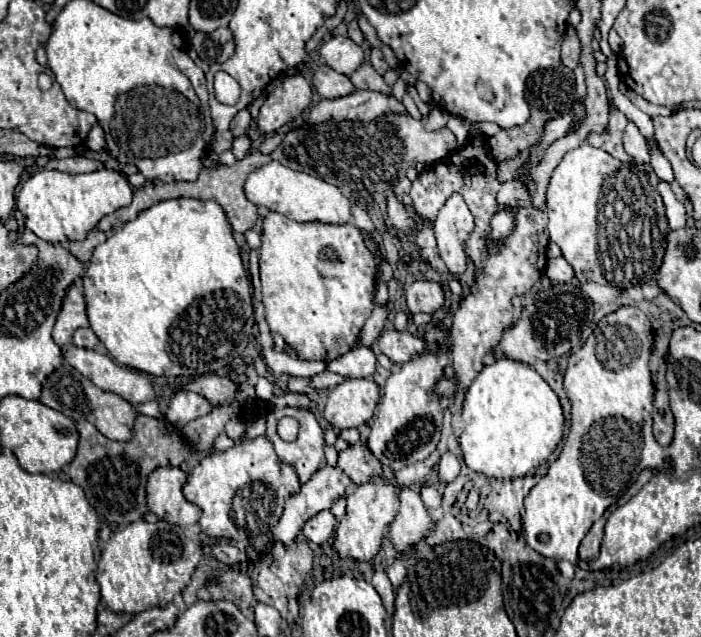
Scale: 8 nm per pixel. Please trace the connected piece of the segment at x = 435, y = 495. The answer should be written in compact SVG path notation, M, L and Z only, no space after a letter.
M422 487L420 495L422 495L422 501L424 501L424 505L428 509L436 509L442 503L442 497L440 497L440 493L434 487Z

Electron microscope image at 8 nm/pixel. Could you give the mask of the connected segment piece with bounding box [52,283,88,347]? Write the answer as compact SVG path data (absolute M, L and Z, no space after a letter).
M72 283L66 289L64 301L62 301L62 309L60 309L58 317L56 317L52 339L56 341L56 345L66 347L72 341L72 333L76 329L80 329L80 327L88 327L86 301L84 301L80 283Z

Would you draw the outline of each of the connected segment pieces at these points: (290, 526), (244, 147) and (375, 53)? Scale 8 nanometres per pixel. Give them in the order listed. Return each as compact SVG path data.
M326 465L326 467L318 469L318 471L310 477L310 481L304 483L302 489L286 501L284 513L282 513L282 517L280 517L280 523L278 523L276 529L272 531L270 541L272 541L272 543L284 543L284 545L296 541L296 537L300 535L302 525L304 525L312 515L316 515L318 511L330 509L330 507L334 505L334 501L338 501L340 497L344 497L346 487L350 487L350 485L352 485L352 479L350 479L340 467L330 467L330 465Z
M242 135L242 137L236 137L236 139L234 139L232 153L234 153L234 157L236 157L236 159L244 159L244 157L246 157L246 153L248 153L248 149L250 149L250 139L248 139L246 135Z
M372 47L372 49L370 49L370 63L372 63L372 67L376 69L376 73L380 73L380 75L388 69L388 65L386 65L386 61L384 61L384 57L382 57L382 51L380 51L378 47Z

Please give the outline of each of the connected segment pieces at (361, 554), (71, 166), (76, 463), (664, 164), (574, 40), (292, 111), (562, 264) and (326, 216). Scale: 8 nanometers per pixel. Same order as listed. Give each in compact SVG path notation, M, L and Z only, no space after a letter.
M376 475L368 483L358 485L354 489L354 493L350 493L346 497L346 501L348 501L348 507L346 507L346 515L342 517L342 521L336 527L334 549L342 557L352 557L358 561L370 561L380 551L382 535L386 533L388 525L392 523L392 519L398 513L398 507L400 507L398 487L392 481L388 481L386 477Z
M74 155L74 157L68 157L68 159L56 159L52 157L44 169L50 169L50 171L64 171L64 173L70 173L70 175L76 175L76 173L90 173L90 171L96 171L96 169L102 169L102 163L92 159L92 157L80 157L80 155Z
M140 415L134 421L132 427L132 439L130 441L112 441L104 437L92 423L86 419L80 419L76 423L78 427L78 453L74 461L68 465L68 477L72 483L80 485L86 491L88 501L94 505L94 509L114 525L128 525L132 521L138 521L146 513L146 477L156 467L170 465L170 459L176 449L176 465L180 465L186 459L186 445L178 435L166 435L164 423L160 423L154 417Z
M650 151L650 157L652 157L650 165L652 165L654 173L656 173L660 179L664 179L666 183L672 183L672 181L674 181L674 173L672 173L670 161L668 161L664 155L660 155L658 151Z
M568 27L562 41L562 63L568 69L574 69L578 65L578 49L580 49L580 39L576 37L574 27Z
M302 75L286 77L262 103L256 129L268 135L274 133L276 129L288 125L292 119L300 117L310 107L310 101L310 83Z
M556 257L556 259L548 259L546 263L546 277L554 283L568 283L574 279L574 271L572 267L566 263L564 257Z
M272 161L268 165L262 165L254 169L246 183L244 183L244 193L250 203L256 207L266 207L270 211L282 213L292 221L324 221L324 223L348 223L352 219L350 213L350 199L346 199L338 187L312 177L308 173L292 171L278 161Z

